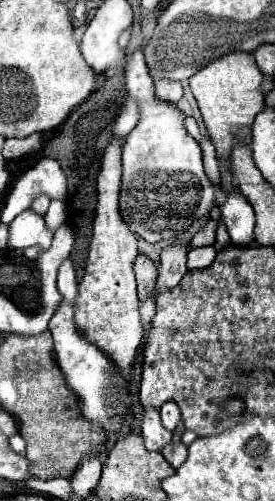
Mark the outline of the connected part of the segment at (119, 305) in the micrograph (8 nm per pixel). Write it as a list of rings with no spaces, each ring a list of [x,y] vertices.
[[[113,136],[109,146],[105,148],[97,178],[97,216],[93,222],[85,276],[79,284],[79,296],[75,300],[75,322],[93,344],[97,344],[109,358],[115,360],[115,364],[123,370],[123,376],[129,380],[131,364],[143,340],[143,326],[139,318],[139,300],[133,272],[133,264],[139,254],[137,240],[119,214],[119,186],[123,170],[121,152],[123,142]]]

